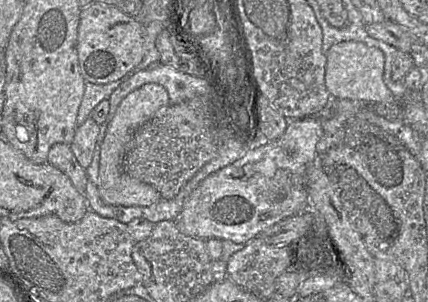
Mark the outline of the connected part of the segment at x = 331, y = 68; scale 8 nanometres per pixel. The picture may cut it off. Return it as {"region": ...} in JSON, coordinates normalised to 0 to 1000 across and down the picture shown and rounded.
{"region":[[[799,136],[771,156],[762,175],[759,285],[773,321],[785,328],[925,344],[935,354],[939,341],[897,272],[897,175],[836,136]]]}

